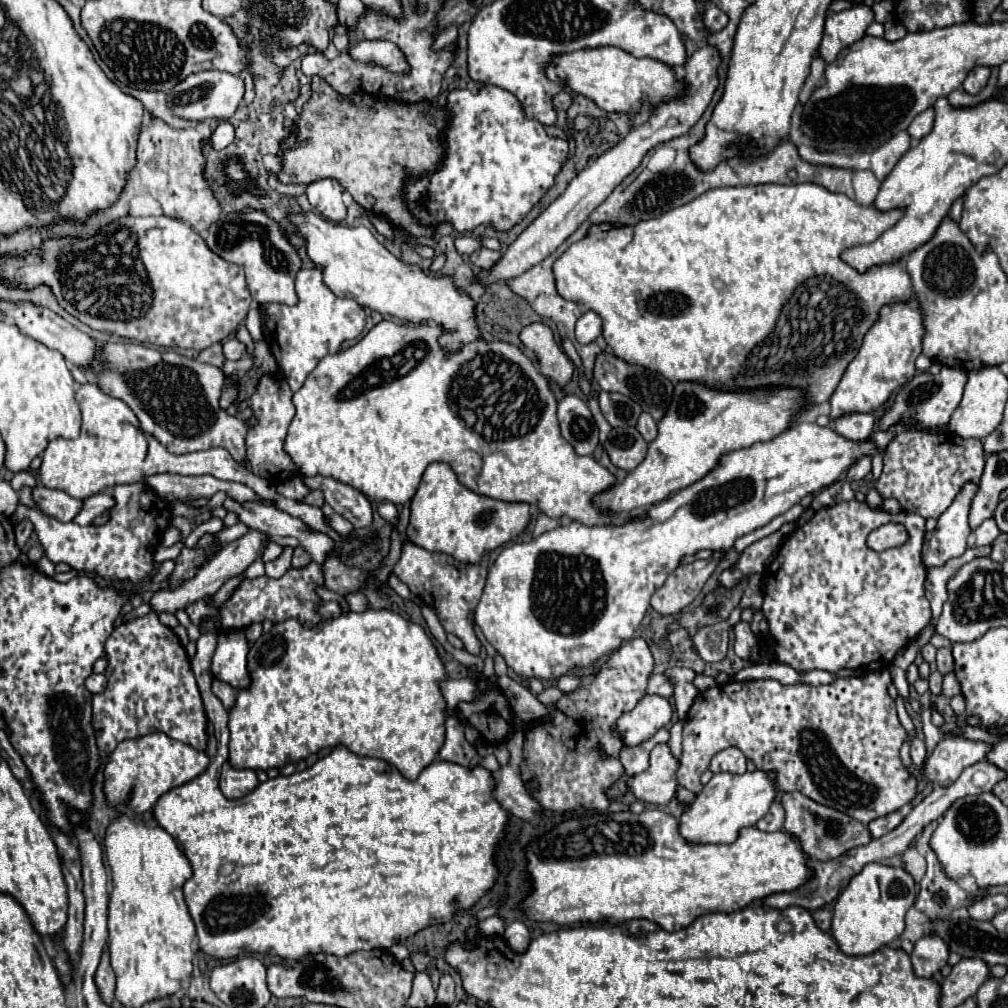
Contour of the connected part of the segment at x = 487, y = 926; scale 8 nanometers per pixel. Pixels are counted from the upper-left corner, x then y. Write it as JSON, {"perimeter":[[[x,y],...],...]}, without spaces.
{"perimeter":[[[496,915],[481,921],[478,925],[479,933],[486,937],[502,936],[504,928],[504,921]]]}

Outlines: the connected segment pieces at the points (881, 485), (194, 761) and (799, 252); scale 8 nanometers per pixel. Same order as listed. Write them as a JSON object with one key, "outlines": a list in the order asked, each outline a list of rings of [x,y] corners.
{"outlines":[[[[908,430],[894,436],[894,440],[886,446],[884,470],[876,482],[876,490],[882,494],[882,498],[896,498],[906,512],[914,512],[924,518],[938,518],[952,504],[952,500],[968,480],[974,480],[976,484],[980,482],[982,470],[984,470],[984,450],[980,440],[974,438],[964,440],[952,432]]],[[[162,732],[122,740],[108,756],[108,762],[104,766],[106,804],[112,808],[126,804],[134,814],[148,812],[164,792],[200,776],[208,768],[208,762],[210,758],[206,756],[206,752],[198,752],[184,742],[168,738]]],[[[762,184],[762,186],[732,186],[732,188],[714,188],[706,194],[698,196],[696,200],[678,206],[666,212],[660,218],[638,222],[632,228],[616,228],[610,224],[592,226],[588,236],[580,242],[572,244],[556,262],[554,262],[554,276],[558,294],[566,300],[574,300],[584,304],[588,310],[594,310],[604,320],[604,338],[608,346],[614,350],[618,358],[628,364],[638,364],[660,372],[664,378],[672,382],[700,382],[704,386],[734,392],[734,390],[760,390],[760,388],[798,388],[806,396],[806,404],[810,408],[830,400],[832,392],[836,390],[838,382],[842,380],[848,364],[854,360],[860,344],[878,320],[878,312],[882,306],[906,302],[912,298],[912,280],[904,268],[904,260],[896,260],[892,264],[876,266],[876,274],[860,274],[852,266],[848,266],[840,254],[846,248],[858,244],[870,244],[882,232],[892,228],[900,216],[904,214],[902,208],[880,212],[874,204],[860,206],[858,202],[850,200],[846,194],[830,192],[820,184]]]]}

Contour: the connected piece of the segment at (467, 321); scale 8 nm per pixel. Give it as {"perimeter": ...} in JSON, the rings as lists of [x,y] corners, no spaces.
{"perimeter":[[[290,214],[290,220],[296,224],[300,236],[306,238],[306,250],[310,260],[324,270],[324,284],[342,298],[356,300],[360,306],[368,306],[380,314],[390,314],[400,320],[408,320],[412,324],[428,322],[442,328],[440,346],[446,352],[458,352],[464,344],[472,340],[482,340],[482,330],[476,322],[476,302],[460,288],[456,288],[454,278],[448,274],[426,274],[420,266],[406,264],[392,256],[364,226],[342,226],[334,224],[318,214]]]}

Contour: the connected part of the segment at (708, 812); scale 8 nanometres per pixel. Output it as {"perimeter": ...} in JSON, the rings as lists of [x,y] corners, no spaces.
{"perimeter":[[[754,770],[744,774],[714,774],[704,790],[696,796],[694,804],[680,816],[680,834],[688,842],[698,844],[730,844],[736,840],[738,830],[754,826],[770,808],[778,792],[776,774],[772,770]]]}

